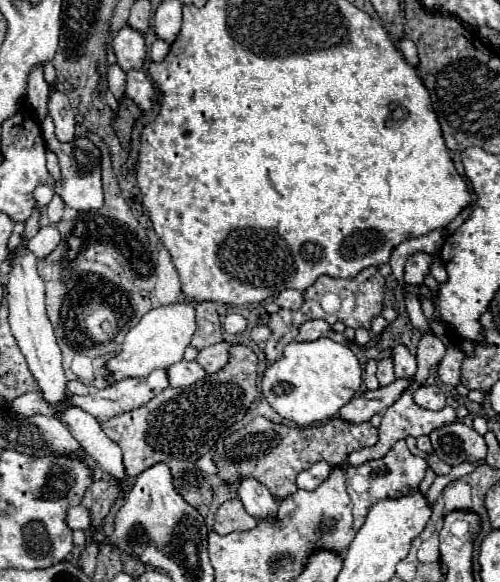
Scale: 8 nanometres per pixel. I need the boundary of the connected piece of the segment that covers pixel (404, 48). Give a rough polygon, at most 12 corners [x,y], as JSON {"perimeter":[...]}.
{"perimeter":[[403,36],[399,48],[409,64],[417,66],[417,48]]}

